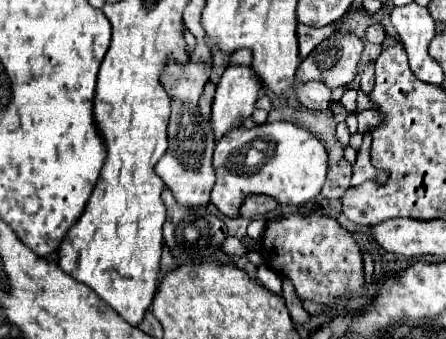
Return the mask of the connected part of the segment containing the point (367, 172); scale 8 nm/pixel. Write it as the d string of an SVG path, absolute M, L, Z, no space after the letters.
M370 133L363 135L362 151L358 155L358 161L353 166L351 185L357 186L368 179L378 179L378 170L374 168L370 161L370 147L372 138Z

